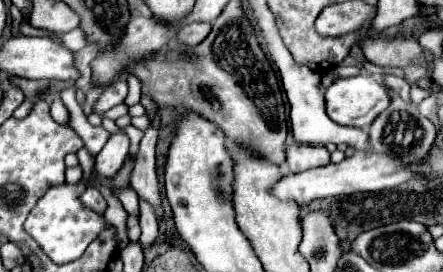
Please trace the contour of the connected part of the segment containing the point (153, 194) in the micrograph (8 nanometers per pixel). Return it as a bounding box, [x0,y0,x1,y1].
[130,126,164,222]

